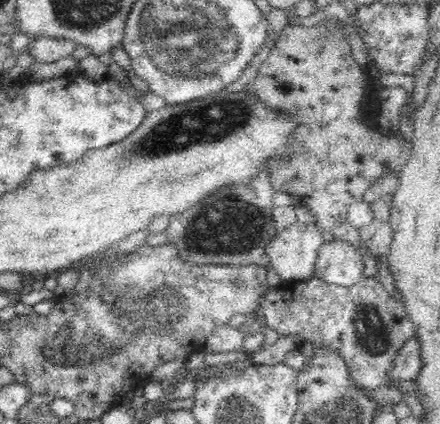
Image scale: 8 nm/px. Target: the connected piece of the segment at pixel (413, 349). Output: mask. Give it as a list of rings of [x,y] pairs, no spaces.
[[[414,336],[408,339],[394,356],[394,368],[388,370],[392,386],[396,386],[398,381],[414,381],[414,378],[420,374],[420,368],[422,368],[420,341]]]

